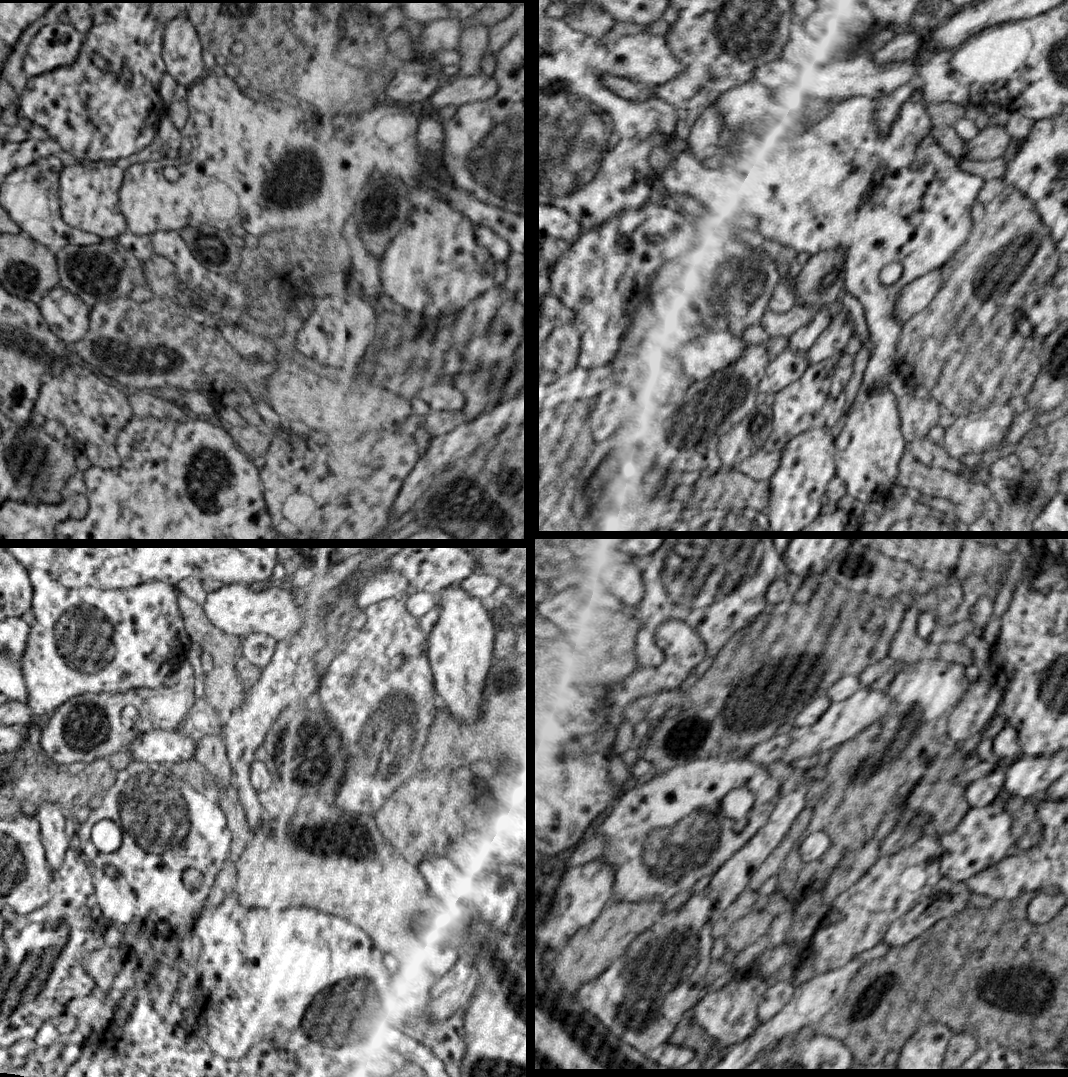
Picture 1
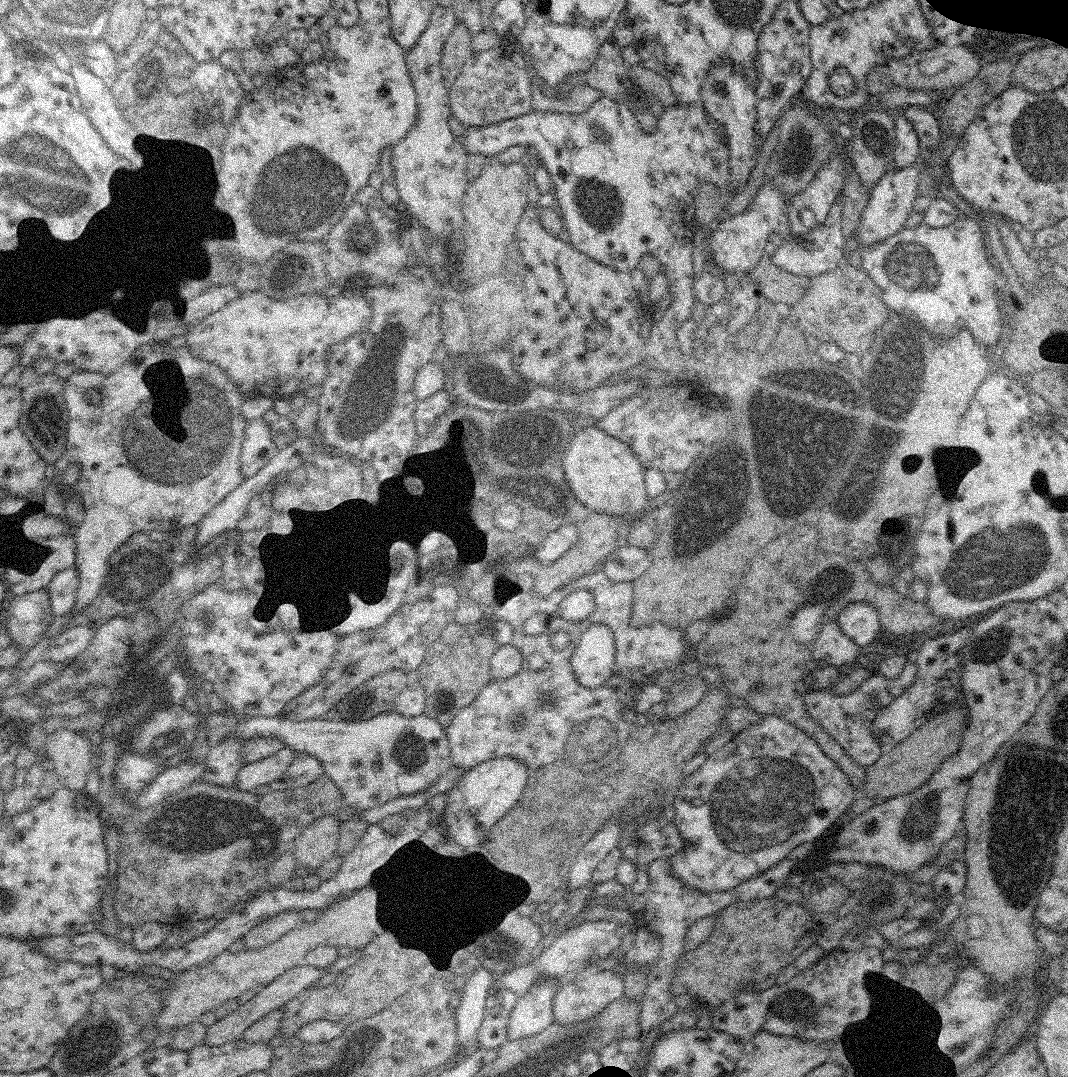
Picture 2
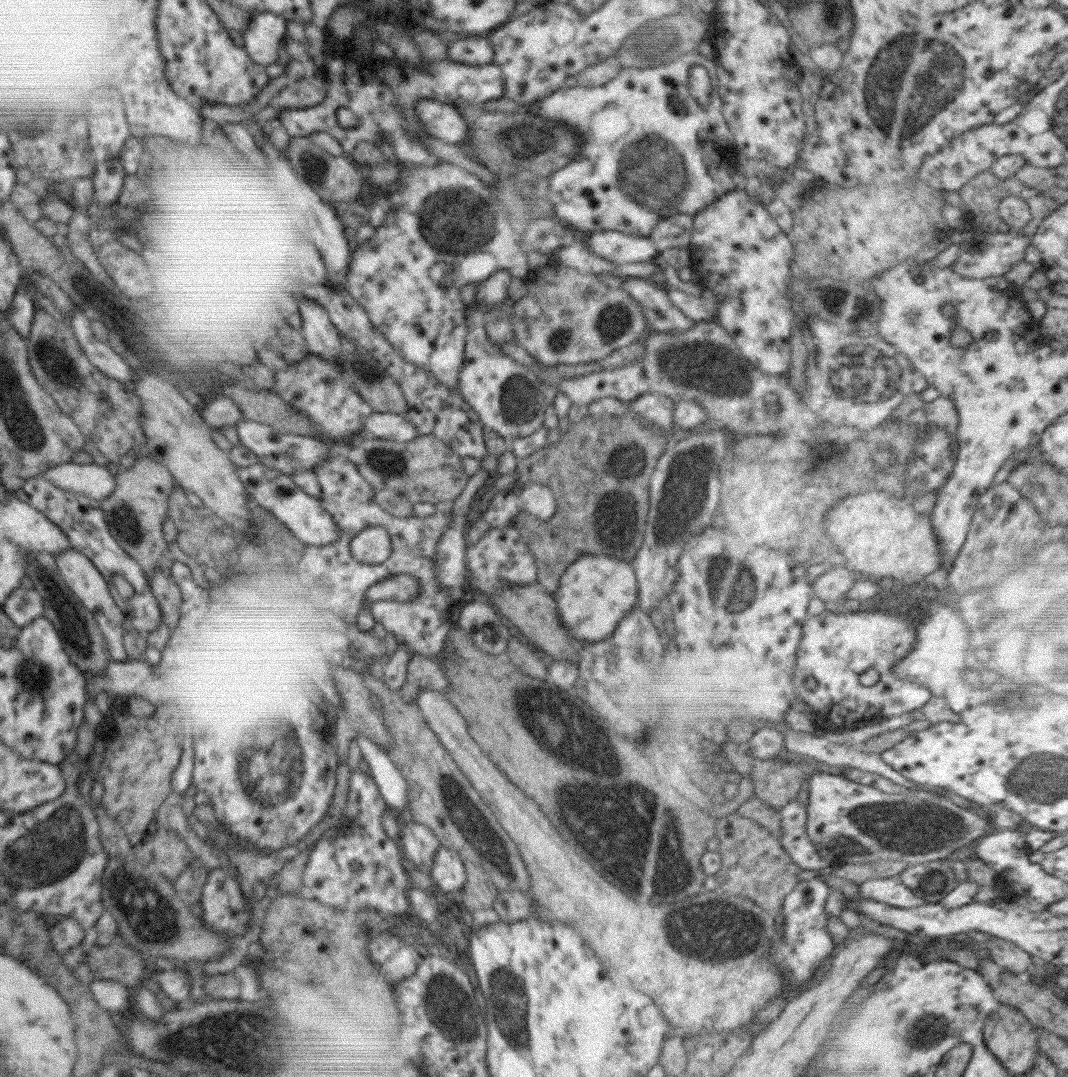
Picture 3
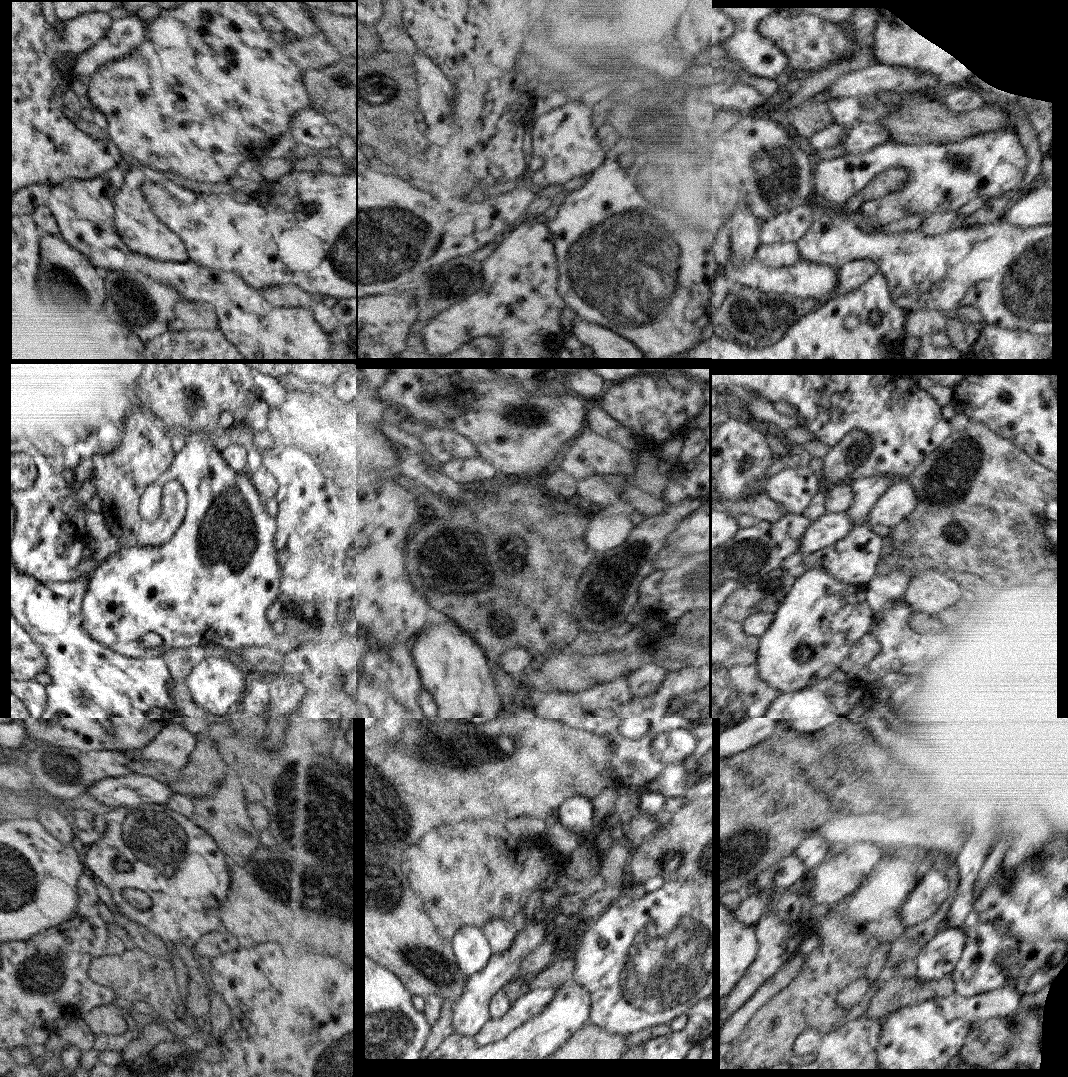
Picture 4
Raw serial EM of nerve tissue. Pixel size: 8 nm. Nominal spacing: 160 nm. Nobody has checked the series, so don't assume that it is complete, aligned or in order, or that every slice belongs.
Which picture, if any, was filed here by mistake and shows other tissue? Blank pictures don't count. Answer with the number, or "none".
none

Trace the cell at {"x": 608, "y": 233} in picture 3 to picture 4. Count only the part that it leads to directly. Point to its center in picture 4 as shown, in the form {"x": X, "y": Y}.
{"x": 611, "y": 349}

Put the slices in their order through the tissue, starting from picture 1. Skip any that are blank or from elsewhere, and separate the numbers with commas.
1, 4, 2, 3

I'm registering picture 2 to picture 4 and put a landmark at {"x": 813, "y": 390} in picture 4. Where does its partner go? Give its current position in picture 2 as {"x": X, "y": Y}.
{"x": 158, "y": 654}

